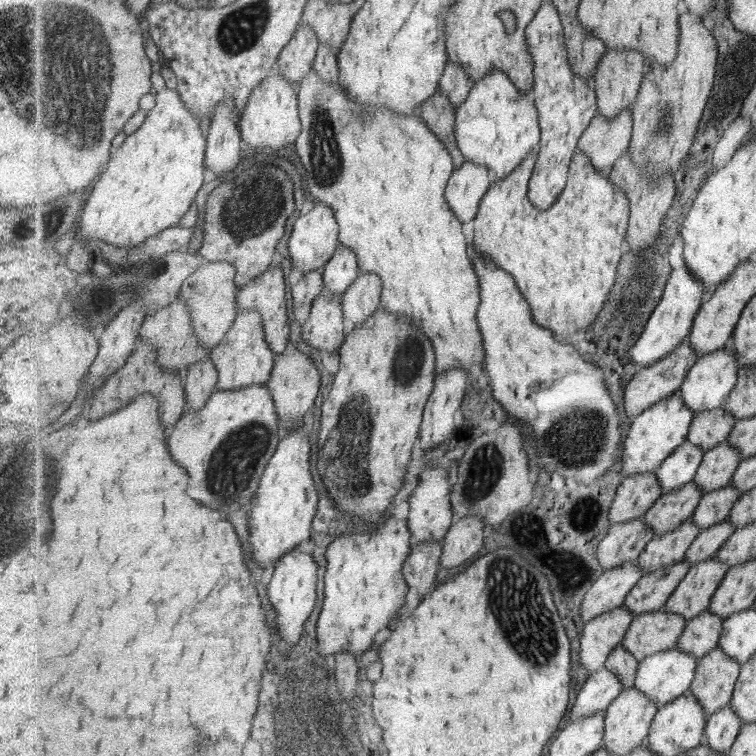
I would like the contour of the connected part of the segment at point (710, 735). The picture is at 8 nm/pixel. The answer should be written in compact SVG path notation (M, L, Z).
M733 704L708 717L705 743L716 752L729 752L744 728L744 722L737 716Z

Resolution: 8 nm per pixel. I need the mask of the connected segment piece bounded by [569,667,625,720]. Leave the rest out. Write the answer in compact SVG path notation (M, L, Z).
M604 667L586 680L575 705L571 708L569 719L575 720L582 716L606 712L623 690L625 688L619 675Z

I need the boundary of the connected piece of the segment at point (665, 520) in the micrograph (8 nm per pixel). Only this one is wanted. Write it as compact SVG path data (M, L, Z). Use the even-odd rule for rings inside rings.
M696 479L673 492L663 493L644 514L644 523L654 528L655 535L675 530L692 518L703 496Z

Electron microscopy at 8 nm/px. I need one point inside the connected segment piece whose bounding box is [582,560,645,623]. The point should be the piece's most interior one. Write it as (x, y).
(611, 591)

